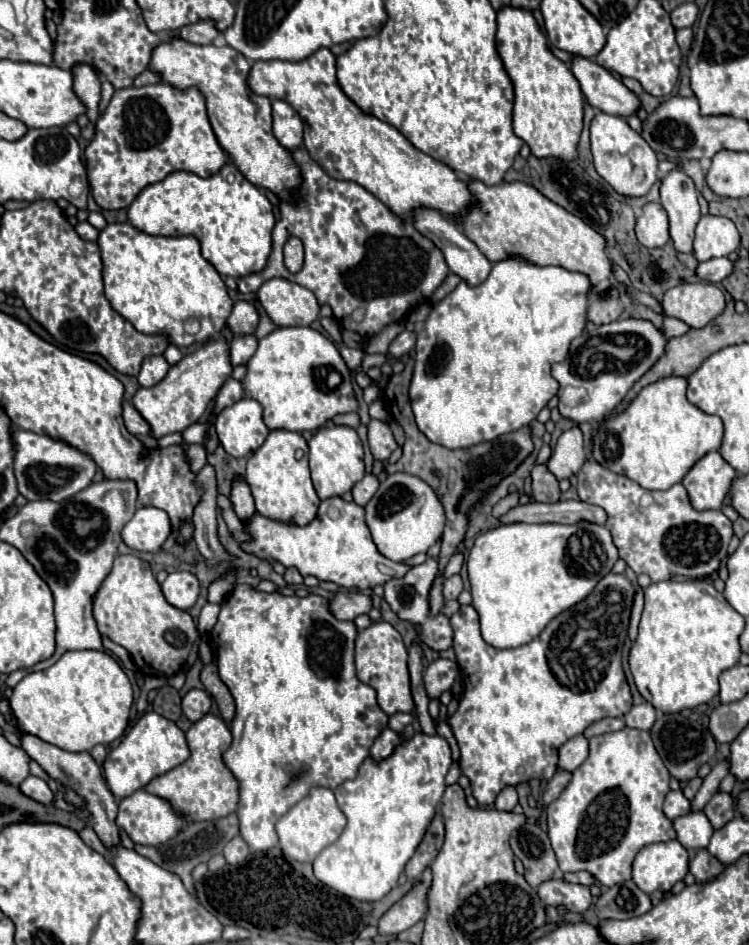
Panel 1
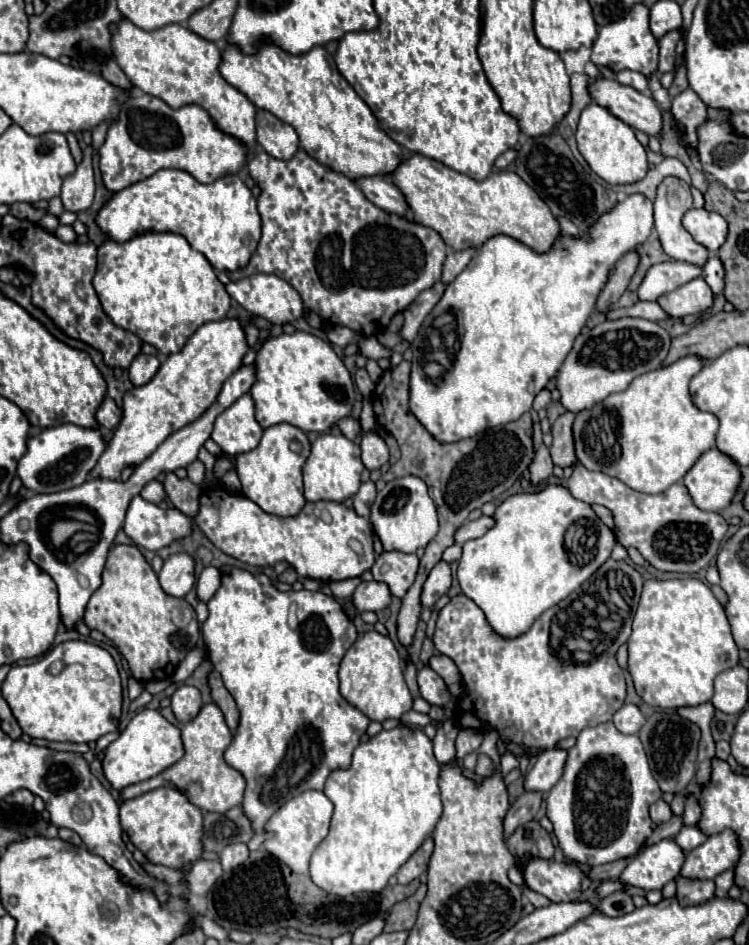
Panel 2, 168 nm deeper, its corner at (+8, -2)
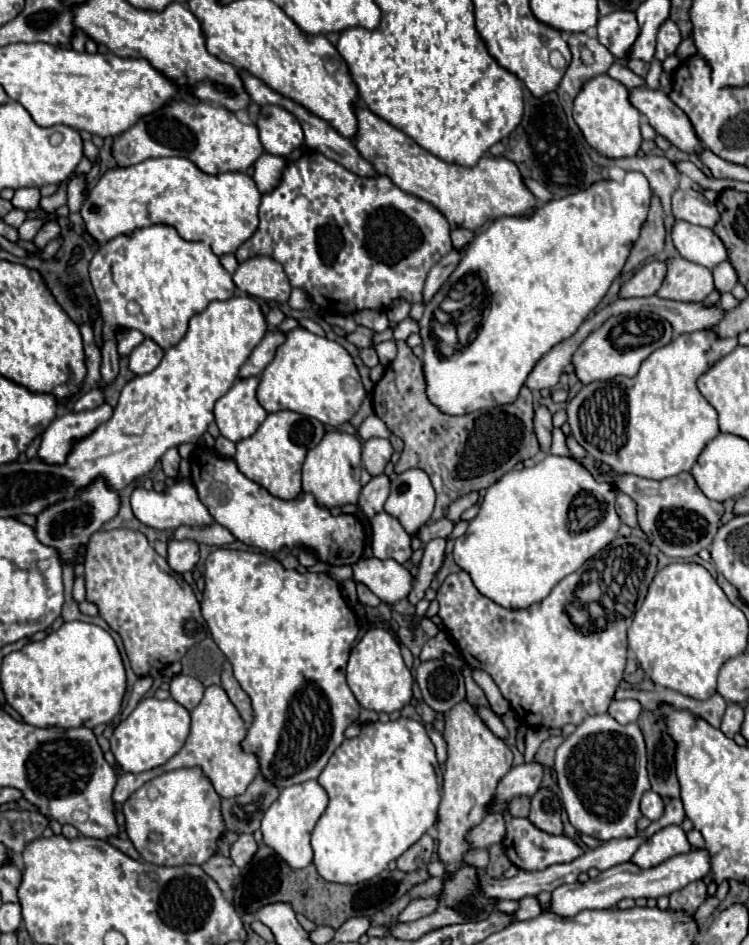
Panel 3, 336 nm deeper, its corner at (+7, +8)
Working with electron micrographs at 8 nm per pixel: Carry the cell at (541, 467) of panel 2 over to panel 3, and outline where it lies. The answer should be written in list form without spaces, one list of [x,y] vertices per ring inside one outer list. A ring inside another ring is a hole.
[[[542,404],[536,406],[536,410],[534,410],[534,430],[536,430],[542,452],[548,452],[550,442],[552,442],[552,414]]]

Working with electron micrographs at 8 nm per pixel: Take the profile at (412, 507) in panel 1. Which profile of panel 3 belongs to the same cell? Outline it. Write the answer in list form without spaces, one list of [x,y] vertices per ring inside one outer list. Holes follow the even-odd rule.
[[[406,470],[404,474],[398,474],[396,480],[392,480],[392,492],[384,504],[384,510],[388,514],[396,516],[408,534],[416,532],[416,528],[420,528],[420,524],[426,524],[434,510],[434,488],[432,488],[426,472]]]

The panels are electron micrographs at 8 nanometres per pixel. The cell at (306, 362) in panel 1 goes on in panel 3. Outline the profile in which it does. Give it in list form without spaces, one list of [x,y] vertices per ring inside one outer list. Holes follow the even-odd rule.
[[[296,328],[286,334],[286,342],[276,350],[274,360],[264,368],[260,378],[258,402],[266,412],[294,410],[318,418],[332,428],[350,422],[366,398],[364,384],[348,350],[306,328]]]

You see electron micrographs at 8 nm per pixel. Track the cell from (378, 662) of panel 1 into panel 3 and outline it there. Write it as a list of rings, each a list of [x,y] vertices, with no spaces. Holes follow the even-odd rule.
[[[370,628],[350,654],[346,672],[352,694],[366,710],[390,714],[394,710],[402,710],[412,700],[412,672],[406,668],[400,646],[388,630]]]

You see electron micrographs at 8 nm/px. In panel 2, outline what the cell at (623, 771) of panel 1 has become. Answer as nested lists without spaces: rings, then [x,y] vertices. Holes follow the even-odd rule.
[[[613,722],[585,728],[577,736],[577,744],[569,750],[561,780],[547,794],[547,818],[553,822],[553,834],[563,852],[563,862],[599,866],[639,854],[647,844],[647,838],[653,834],[649,806],[659,798],[661,790],[649,770],[649,762],[639,736],[621,734]]]

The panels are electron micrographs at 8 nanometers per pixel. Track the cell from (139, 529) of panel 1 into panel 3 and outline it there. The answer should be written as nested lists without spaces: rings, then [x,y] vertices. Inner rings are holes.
[[[190,478],[178,480],[176,484],[168,486],[162,492],[136,488],[132,492],[130,502],[132,502],[132,510],[134,510],[136,518],[140,522],[144,522],[146,526],[152,526],[152,528],[158,528],[158,530],[176,530],[178,526],[210,526],[214,522],[208,508],[200,502],[198,492],[196,492]]]

